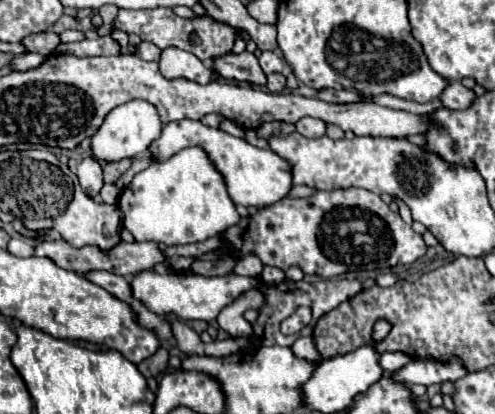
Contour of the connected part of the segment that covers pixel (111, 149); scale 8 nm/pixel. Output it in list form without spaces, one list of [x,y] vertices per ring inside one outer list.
[[[130,100],[108,112],[98,132],[90,138],[90,148],[92,148],[94,158],[104,160],[104,162],[134,158],[136,154],[146,152],[148,146],[160,136],[160,132],[162,132],[162,122],[156,108],[146,100]]]

